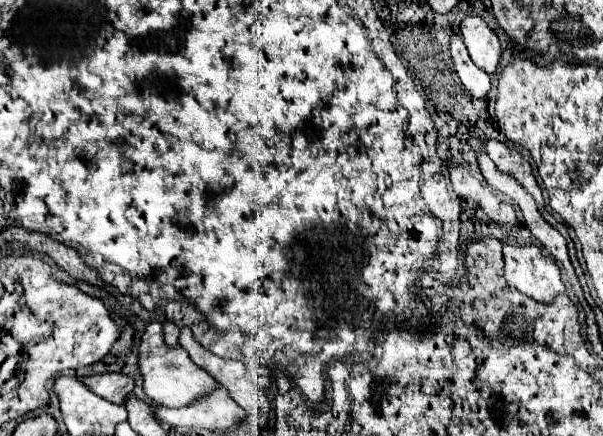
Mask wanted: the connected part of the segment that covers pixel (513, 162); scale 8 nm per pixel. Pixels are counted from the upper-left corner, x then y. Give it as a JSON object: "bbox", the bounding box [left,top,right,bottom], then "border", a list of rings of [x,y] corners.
{"bbox":[485,138,567,236],"border":[[[495,138],[485,140],[485,150],[487,150],[489,158],[495,160],[495,164],[497,164],[503,172],[515,176],[517,182],[525,186],[525,190],[535,198],[535,202],[537,202],[537,206],[541,208],[543,216],[545,216],[555,228],[559,228],[559,232],[563,232],[563,234],[567,236],[567,230],[565,230],[561,224],[557,224],[557,220],[553,220],[551,216],[547,216],[545,208],[543,208],[541,188],[537,186],[537,182],[535,182],[535,178],[533,178],[533,174],[531,174],[531,164],[527,162],[527,158],[525,158],[519,150],[515,150],[513,146],[509,146],[509,144],[501,142],[501,140],[495,140]]]}

